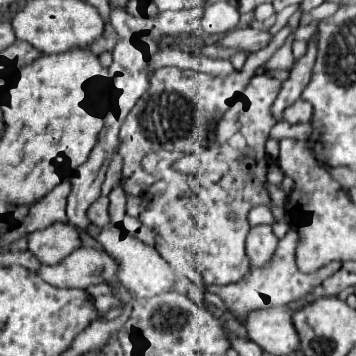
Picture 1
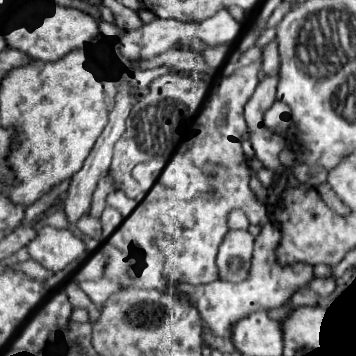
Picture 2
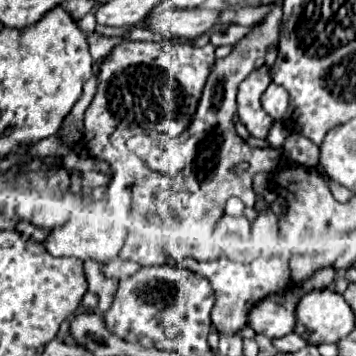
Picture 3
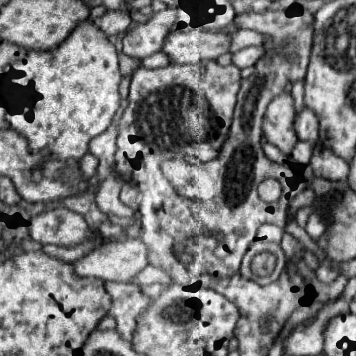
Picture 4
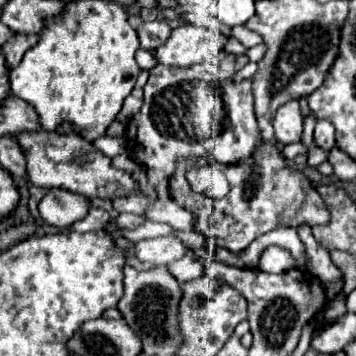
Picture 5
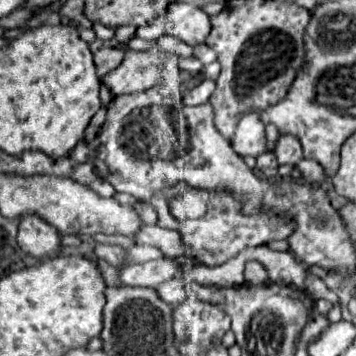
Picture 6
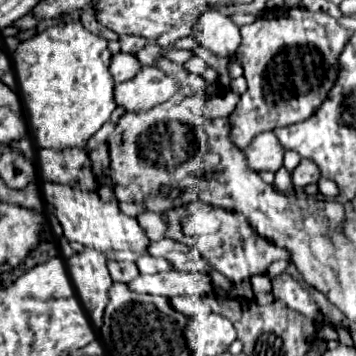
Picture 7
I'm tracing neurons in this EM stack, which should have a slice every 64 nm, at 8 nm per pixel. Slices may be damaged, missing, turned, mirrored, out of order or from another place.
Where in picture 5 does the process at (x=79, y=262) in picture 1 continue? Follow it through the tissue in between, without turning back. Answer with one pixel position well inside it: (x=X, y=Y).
(x=161, y=252)

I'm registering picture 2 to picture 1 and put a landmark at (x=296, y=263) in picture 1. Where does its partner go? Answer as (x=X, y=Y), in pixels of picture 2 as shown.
(x=270, y=264)

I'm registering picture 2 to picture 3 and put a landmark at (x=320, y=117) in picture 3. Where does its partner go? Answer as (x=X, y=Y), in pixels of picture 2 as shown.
(x=326, y=137)

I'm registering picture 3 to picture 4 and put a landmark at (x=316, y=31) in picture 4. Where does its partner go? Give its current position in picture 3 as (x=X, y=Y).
(x=289, y=11)

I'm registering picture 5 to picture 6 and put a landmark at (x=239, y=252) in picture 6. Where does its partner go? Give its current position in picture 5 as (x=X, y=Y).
(x=262, y=237)

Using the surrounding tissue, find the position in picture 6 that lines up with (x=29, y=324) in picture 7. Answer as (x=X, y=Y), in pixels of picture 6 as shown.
(x=7, y=333)

